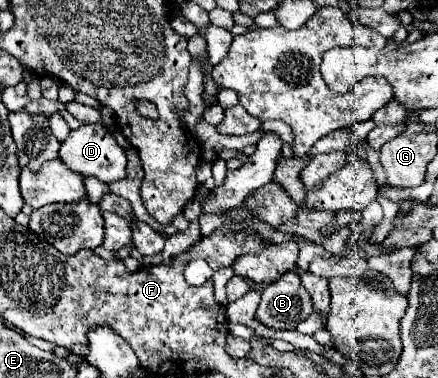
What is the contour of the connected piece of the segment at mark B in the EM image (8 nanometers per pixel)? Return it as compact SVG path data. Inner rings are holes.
M286 272L276 282L262 286L256 320L276 330L294 330L312 312L312 298L300 284L298 272Z

